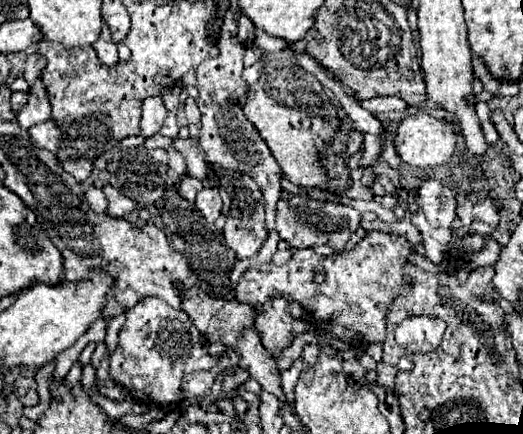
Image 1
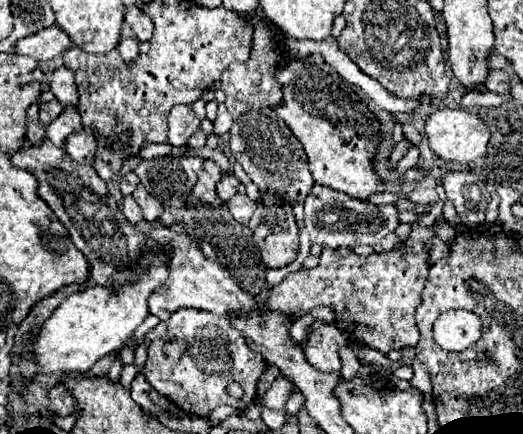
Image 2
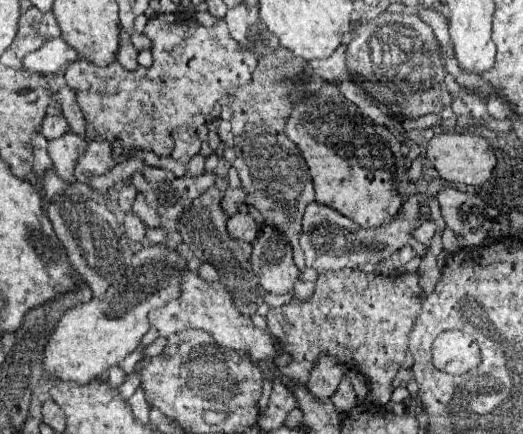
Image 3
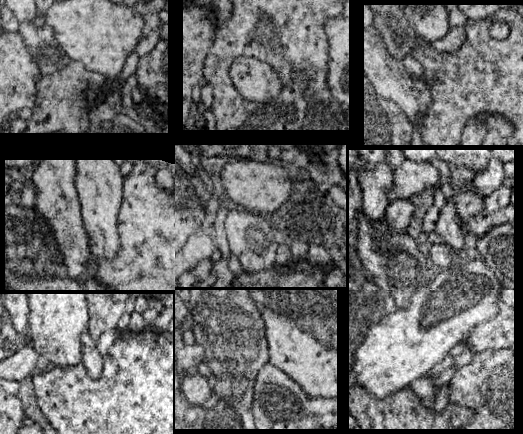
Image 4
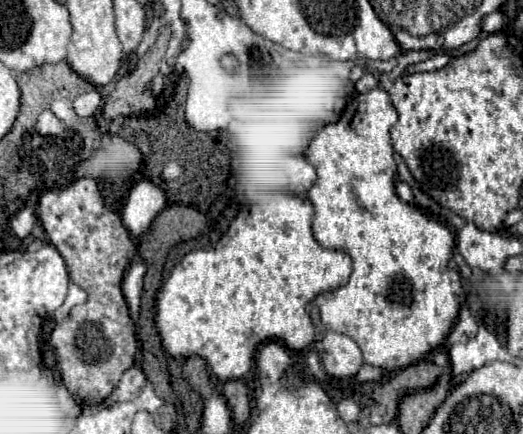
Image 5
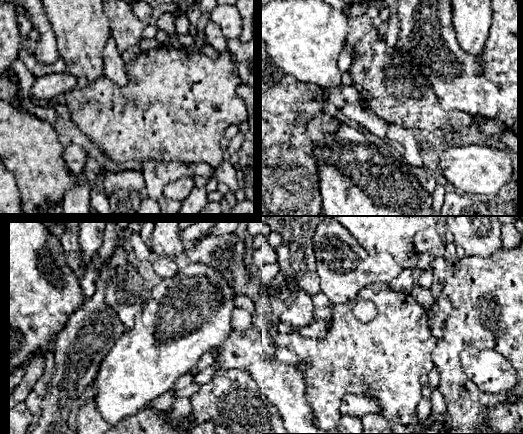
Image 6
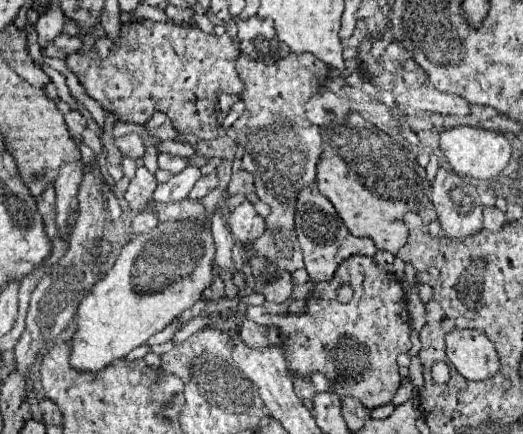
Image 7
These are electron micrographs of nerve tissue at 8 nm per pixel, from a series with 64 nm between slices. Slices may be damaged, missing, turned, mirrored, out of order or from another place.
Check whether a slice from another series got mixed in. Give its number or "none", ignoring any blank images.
5

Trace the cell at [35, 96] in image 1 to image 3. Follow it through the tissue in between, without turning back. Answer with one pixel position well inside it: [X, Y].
[64, 152]

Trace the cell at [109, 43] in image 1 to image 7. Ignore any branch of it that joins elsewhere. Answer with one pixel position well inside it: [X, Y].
[111, 19]

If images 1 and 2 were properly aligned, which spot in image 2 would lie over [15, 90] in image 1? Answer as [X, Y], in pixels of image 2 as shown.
[43, 102]

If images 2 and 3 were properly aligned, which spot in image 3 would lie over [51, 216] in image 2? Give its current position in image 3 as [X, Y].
[50, 232]

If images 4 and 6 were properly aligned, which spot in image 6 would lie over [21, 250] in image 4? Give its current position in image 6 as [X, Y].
[396, 80]

